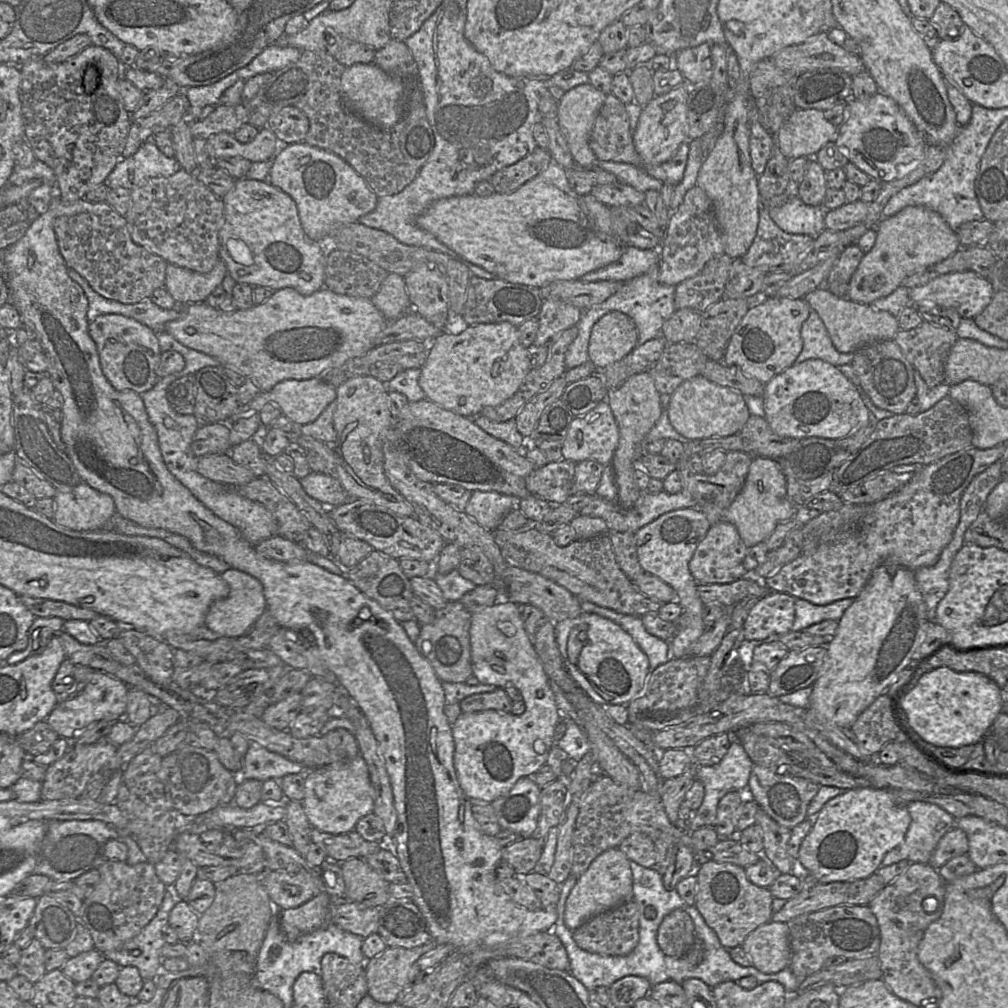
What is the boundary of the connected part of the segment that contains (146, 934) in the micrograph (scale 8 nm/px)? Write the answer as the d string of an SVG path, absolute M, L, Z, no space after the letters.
M167 887L162 905L150 923L118 949L102 953L104 959L114 961L119 967L136 967L144 981L156 981L163 972L161 949L166 943L163 928L169 925L170 912L180 900L173 888Z

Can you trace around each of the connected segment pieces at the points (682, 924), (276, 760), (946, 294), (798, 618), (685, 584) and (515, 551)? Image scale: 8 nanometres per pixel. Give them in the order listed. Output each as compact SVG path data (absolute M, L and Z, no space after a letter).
M675 909L662 920L657 943L665 955L681 958L695 945L694 923L686 909Z
M250 741L248 751L244 756L244 766L241 778L256 779L264 782L268 779L280 781L288 774L308 772L301 764L283 755L271 752L255 741Z
M974 271L952 272L940 275L923 286L909 289L913 306L936 304L945 308L955 309L962 318L974 319L992 301L994 290L989 279Z
M801 598L795 599L795 619L791 630L802 631L824 620L839 621L854 598L845 598L827 605L815 605Z
M684 508L659 516L634 533L640 566L645 573L657 576L673 588L676 593L675 600L679 602L682 613L688 616L687 626L670 640L674 658L686 657L687 649L702 635L705 628L702 619L704 604L697 594L697 582L692 576L688 564L697 545L705 537L710 527L703 512L698 509Z
M534 527L528 528L523 532L506 532L499 529L492 531L494 541L499 546L502 554L506 558L508 565L513 565L521 569L537 573L553 582L565 587L578 600L588 601L601 607L609 608L616 612L642 616L647 612L658 612L661 602L648 598L641 593L633 582L624 574L618 566L608 534L595 536L585 540L574 540L565 547L558 546L551 534L540 532Z

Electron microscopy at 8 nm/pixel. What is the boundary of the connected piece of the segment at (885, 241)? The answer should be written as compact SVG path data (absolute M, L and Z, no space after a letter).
M907 206L891 217L880 219L873 228L875 244L862 257L847 293L848 299L867 305L891 294L907 277L945 260L960 248L956 233L944 218L923 206Z

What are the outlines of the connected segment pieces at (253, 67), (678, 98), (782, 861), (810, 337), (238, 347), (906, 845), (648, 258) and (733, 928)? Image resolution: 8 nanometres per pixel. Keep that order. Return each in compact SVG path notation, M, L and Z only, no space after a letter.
M272 44L266 47L250 64L238 70L240 80L248 79L263 73L274 73L297 62L302 50L291 46Z
M690 85L681 86L654 98L643 107L633 142L644 166L655 166L670 160L680 145L688 140L687 99Z
M762 808L757 811L756 824L762 828L763 832L762 856L770 861L780 873L791 874L796 864L796 860L788 853L788 842L792 830L778 824Z
M813 309L802 325L801 338L803 347L795 364L808 359L821 359L838 367L851 364L854 359L855 353L841 353L836 350L824 322Z
M325 286L311 295L302 295L286 287L277 290L263 304L250 309L223 312L203 303L187 304L177 311L180 317L165 324L166 333L184 346L209 355L220 362L222 368L233 369L252 379L261 392L271 390L284 380L306 380L321 377L324 373L342 366L348 360L360 357L376 347L377 336L388 321L374 306L371 298L337 294Z
M912 801L907 804L911 823L903 842L889 851L881 866L890 866L901 860L927 863L939 840L954 826L956 819L936 804Z
M625 246L620 259L598 270L581 276L582 282L626 282L659 265L659 249L640 249Z
M710 860L699 864L694 873L698 879L695 906L726 949L741 946L752 931L772 921L774 897L769 888L762 888L751 883L745 868Z

